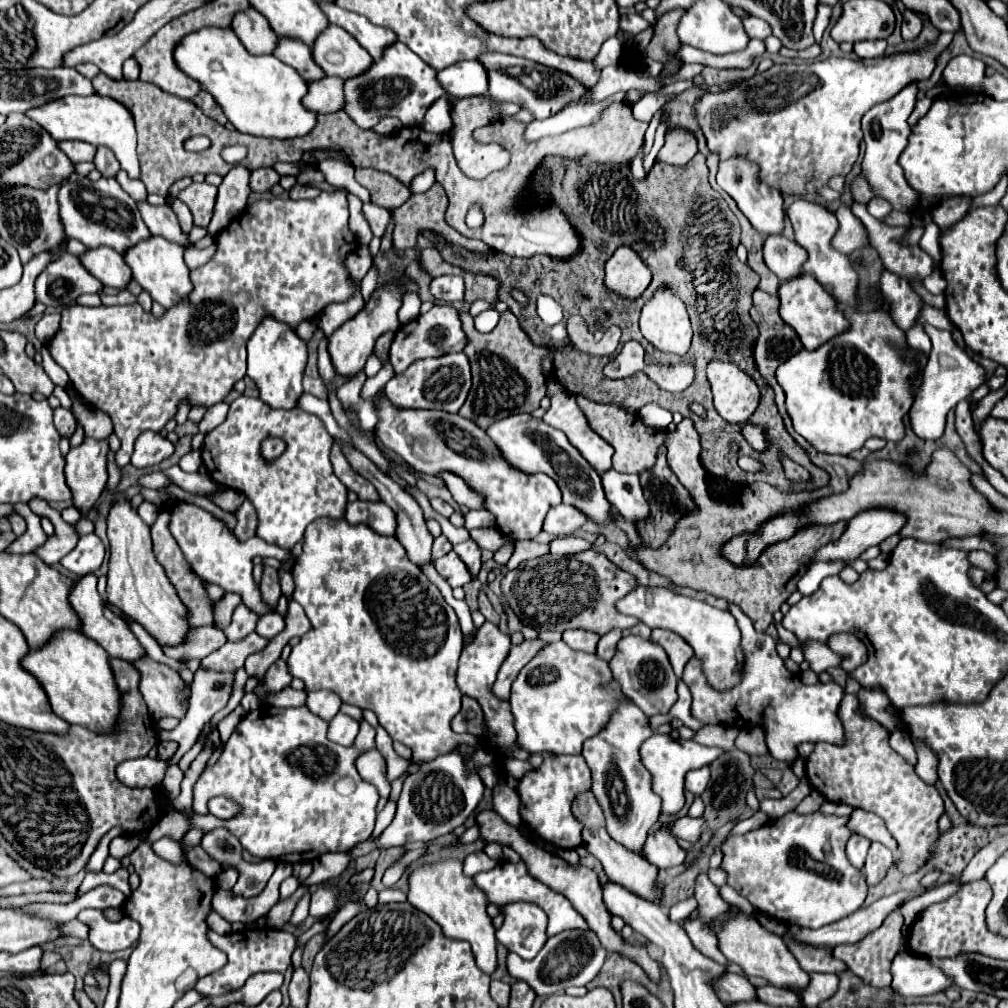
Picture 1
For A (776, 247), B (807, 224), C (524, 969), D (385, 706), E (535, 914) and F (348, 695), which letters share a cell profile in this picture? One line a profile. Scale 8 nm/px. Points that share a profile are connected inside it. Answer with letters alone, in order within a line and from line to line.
A
B
C
D F
E

